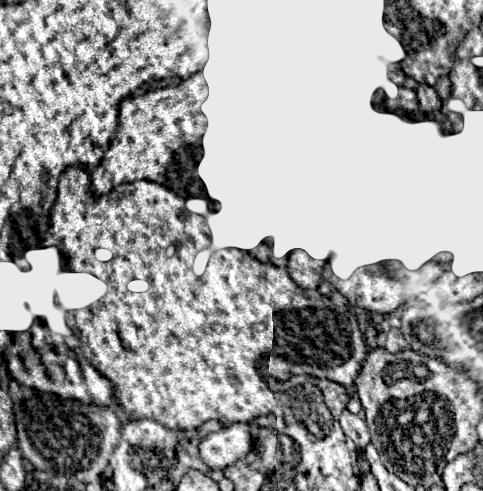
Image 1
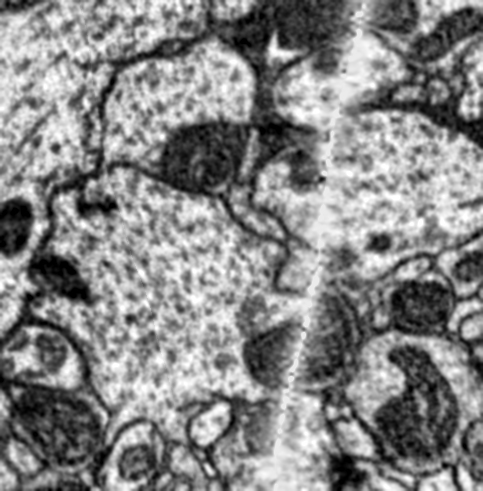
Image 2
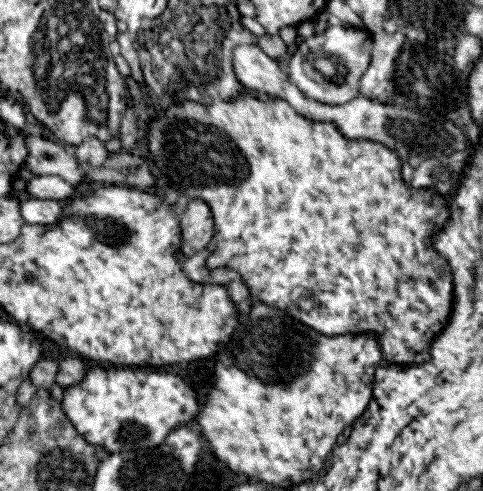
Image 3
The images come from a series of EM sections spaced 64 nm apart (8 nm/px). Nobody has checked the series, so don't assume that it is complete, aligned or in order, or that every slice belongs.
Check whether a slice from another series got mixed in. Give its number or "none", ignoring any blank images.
none

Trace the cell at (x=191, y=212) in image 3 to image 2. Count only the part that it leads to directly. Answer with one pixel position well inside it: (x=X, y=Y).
(x=294, y=275)

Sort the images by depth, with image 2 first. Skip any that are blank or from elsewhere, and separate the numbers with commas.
2, 1, 3

